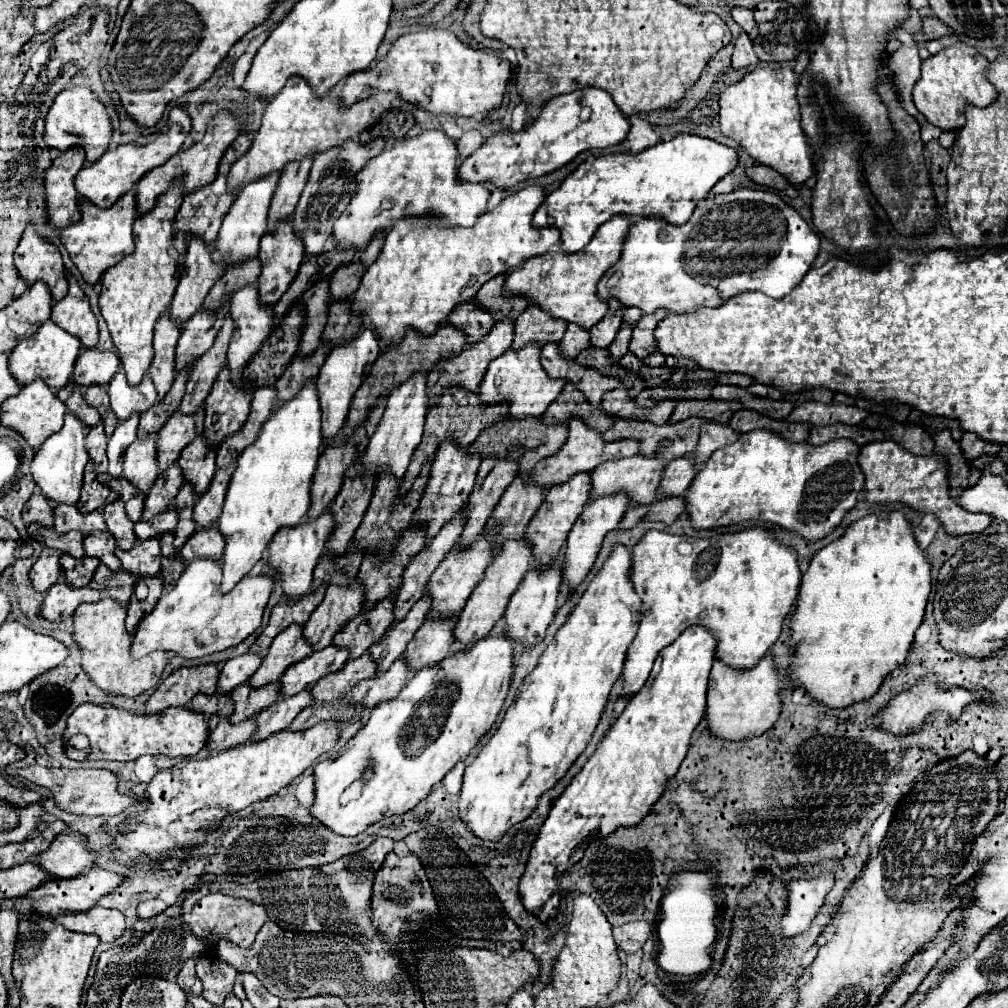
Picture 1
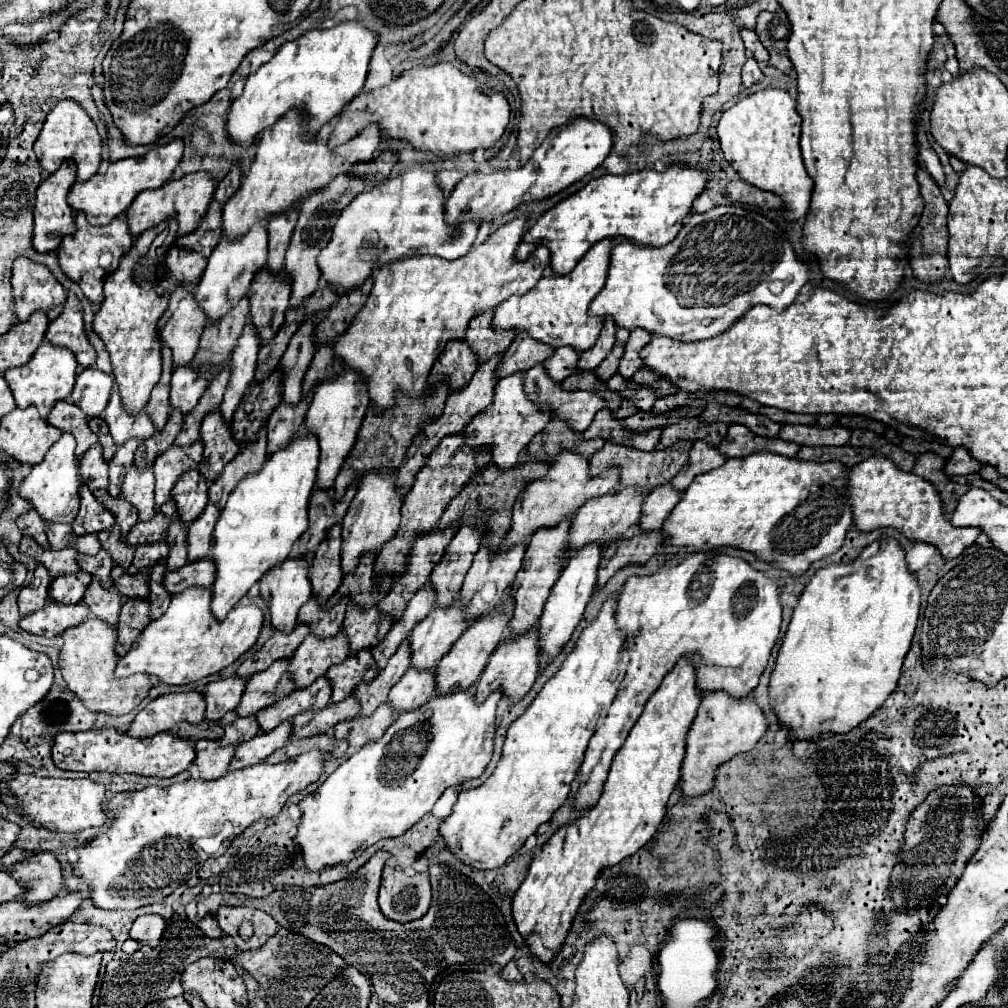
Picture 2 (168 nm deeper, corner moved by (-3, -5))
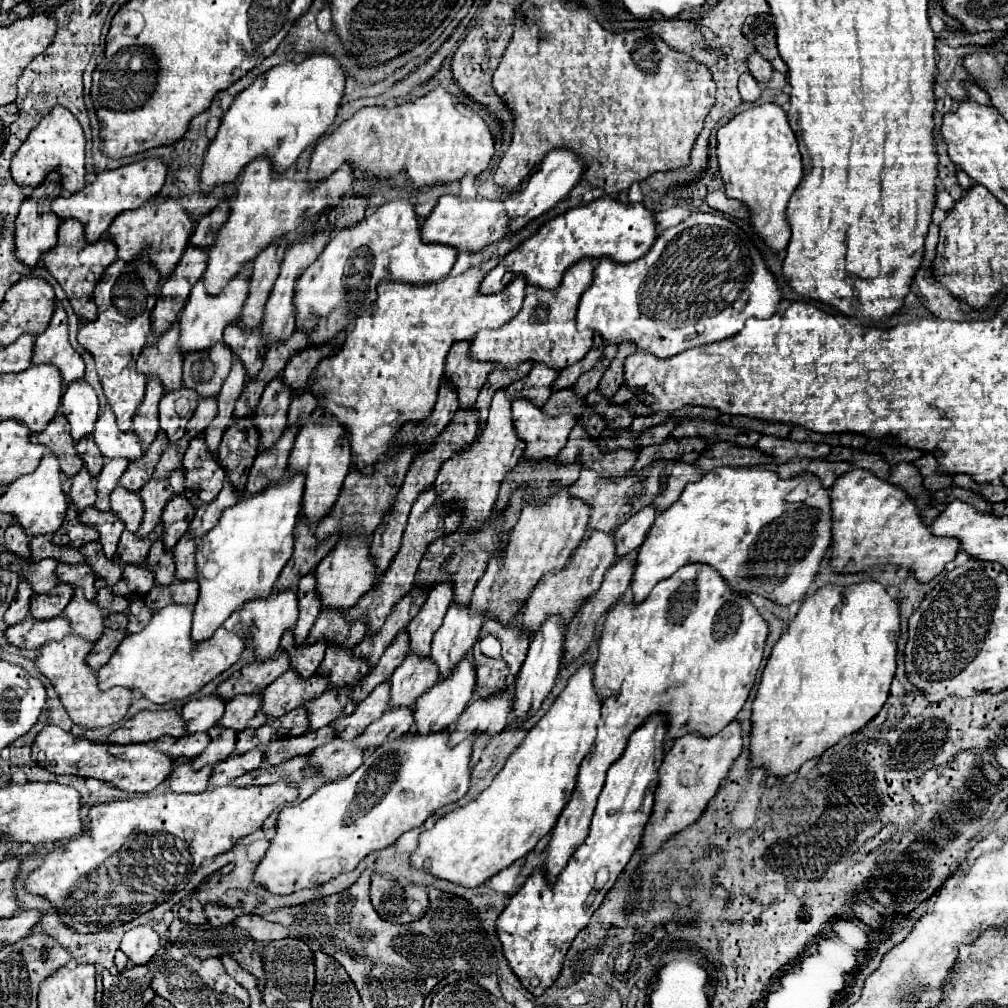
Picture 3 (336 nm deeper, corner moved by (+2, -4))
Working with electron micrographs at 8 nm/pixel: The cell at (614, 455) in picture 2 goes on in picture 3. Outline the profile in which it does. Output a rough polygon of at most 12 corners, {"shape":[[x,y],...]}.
{"shape":[[666,462],[608,480],[590,468],[568,488],[612,532],[660,492]]}

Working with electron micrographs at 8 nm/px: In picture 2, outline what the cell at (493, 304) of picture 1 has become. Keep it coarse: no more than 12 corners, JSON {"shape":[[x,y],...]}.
{"shape":[[493,313],[469,323],[465,343],[479,365],[505,353],[515,331],[493,331]]}

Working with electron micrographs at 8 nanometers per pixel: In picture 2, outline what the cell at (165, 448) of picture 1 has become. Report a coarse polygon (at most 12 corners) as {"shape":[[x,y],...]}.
{"shape":[[203,445],[171,447],[153,465],[155,509],[179,477],[201,463]]}

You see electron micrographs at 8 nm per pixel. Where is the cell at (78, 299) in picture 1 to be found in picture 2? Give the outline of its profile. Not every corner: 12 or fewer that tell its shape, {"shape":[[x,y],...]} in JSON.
{"shape":[[75,293],[45,339],[69,349],[83,369],[95,365]]}

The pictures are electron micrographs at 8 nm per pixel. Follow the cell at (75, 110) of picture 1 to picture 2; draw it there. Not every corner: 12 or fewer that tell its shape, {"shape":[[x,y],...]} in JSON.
{"shape":[[65,99],[35,141],[41,169],[77,163],[87,181],[101,163],[101,137],[85,109]]}

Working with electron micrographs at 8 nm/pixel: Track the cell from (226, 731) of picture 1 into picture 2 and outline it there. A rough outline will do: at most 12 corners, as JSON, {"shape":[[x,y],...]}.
{"shape":[[217,741],[195,743],[199,779],[213,781],[227,773],[235,747]]}

